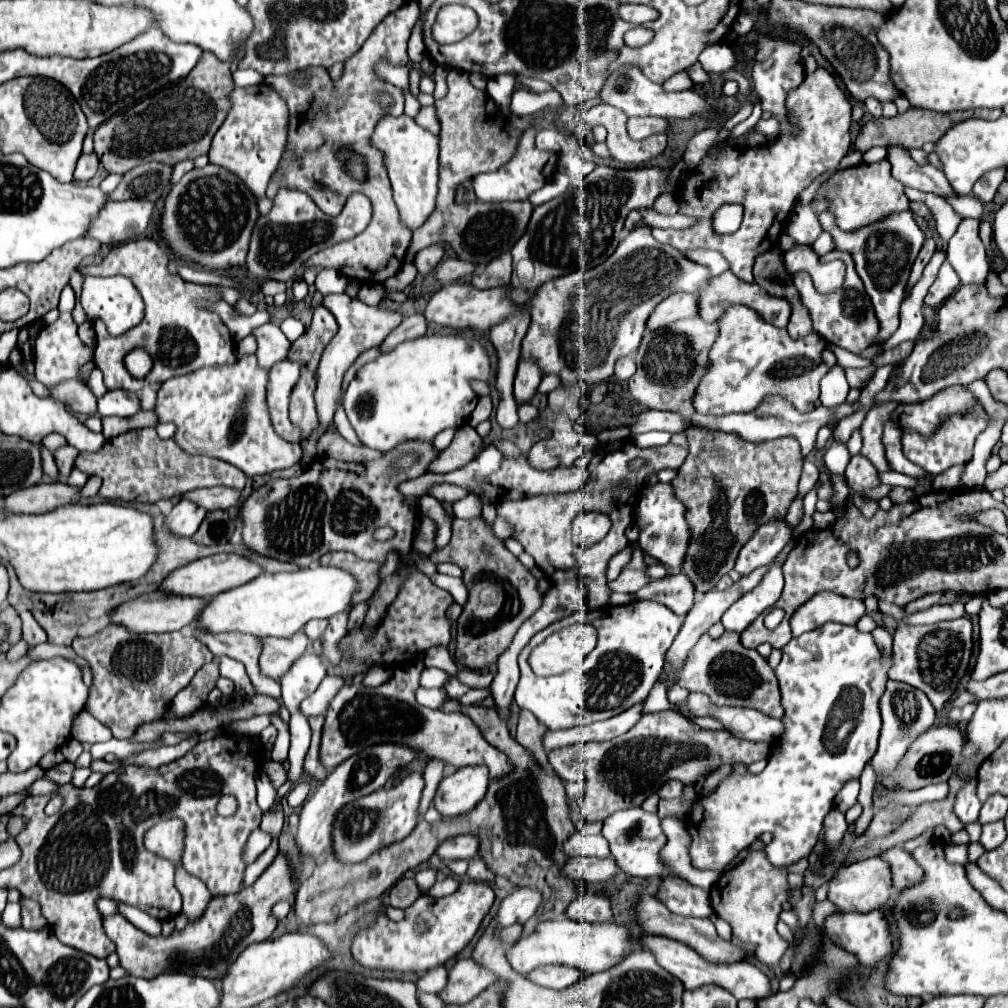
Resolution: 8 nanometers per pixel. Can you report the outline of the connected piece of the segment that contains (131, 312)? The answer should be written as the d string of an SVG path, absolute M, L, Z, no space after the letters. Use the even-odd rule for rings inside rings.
M88 276L84 278L82 286L82 308L86 312L86 318L90 322L102 320L112 336L120 336L126 330L138 326L144 318L144 302L134 284L126 280L124 276L114 276L114 278L94 278Z

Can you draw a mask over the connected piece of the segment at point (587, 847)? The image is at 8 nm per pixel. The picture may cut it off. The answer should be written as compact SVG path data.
M574 832L570 840L562 844L562 848L566 856L596 856L596 858L610 856L610 848L604 836L584 836L580 832Z

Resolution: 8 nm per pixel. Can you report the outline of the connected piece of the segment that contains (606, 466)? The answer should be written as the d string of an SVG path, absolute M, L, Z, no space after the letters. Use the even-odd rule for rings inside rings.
M614 440L600 444L588 466L588 482L580 490L566 494L556 495L536 495L532 498L522 498L522 500L508 500L496 506L498 516L504 516L504 520L512 528L514 540L518 540L524 550L535 560L538 567L546 574L546 577L554 583L561 583L570 578L582 578L582 582L590 590L590 608L600 608L608 604L608 586L606 586L606 568L608 560L626 548L628 538L626 538L626 528L634 522L634 500L636 500L636 490L646 484L646 478L650 472L658 472L662 468L678 468L680 462L686 458L686 450L678 446L652 446L652 448L640 448L636 444L626 444L626 440ZM634 458L644 458L646 466L640 468L638 472L628 468L628 462ZM584 508L588 510L602 510L612 518L612 528L602 538L598 544L592 548L582 548L574 546L571 538L571 524L574 516L582 512Z

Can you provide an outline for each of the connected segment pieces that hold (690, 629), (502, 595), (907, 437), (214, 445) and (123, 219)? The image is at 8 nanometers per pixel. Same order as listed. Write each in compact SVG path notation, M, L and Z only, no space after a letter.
M758 568L748 576L742 576L738 582L734 582L728 590L714 590L708 592L702 600L698 600L694 604L694 608L686 614L684 626L680 630L680 634L676 636L674 644L670 646L670 650L666 652L666 658L674 664L672 670L674 674L678 674L680 666L686 660L686 654L690 652L690 648L698 642L698 638L702 634L708 632L708 628L712 624L716 624L722 614L746 592L750 592L750 588L754 588L754 584L758 584L760 576L764 576L766 568Z
M482 518L454 520L450 542L430 558L434 565L436 562L454 562L464 572L462 582L468 588L468 600L456 620L456 662L470 670L496 664L498 656L510 646L522 622L528 620L542 604L538 580L514 554L506 550L504 542L494 538Z
M976 402L974 412L970 416L952 416L950 420L946 420L946 424L942 428L938 428L938 432L930 440L922 440L922 436L914 436L914 430L901 428L904 456L910 462L928 470L932 476L944 472L946 468L950 468L954 464L966 464L972 460L972 448L974 448L976 436L988 426L988 422L990 422L990 416L982 408L982 404Z
M244 356L236 364L224 368L202 368L198 372L166 380L158 390L154 414L158 416L158 424L172 422L176 426L172 440L184 452L204 454L204 456L230 462L232 466L240 468L248 478L256 474L270 474L274 470L282 470L298 464L302 460L302 446L280 438L272 430L268 408L266 408L266 382L268 382L268 372L258 368L256 356Z
M146 200L106 202L102 212L90 222L86 236L102 244L126 242L136 238L154 220L154 204Z

